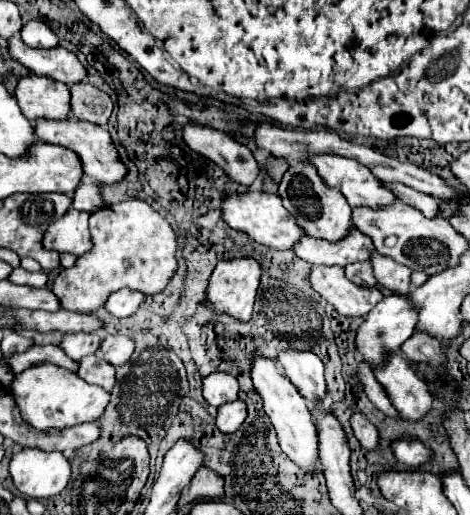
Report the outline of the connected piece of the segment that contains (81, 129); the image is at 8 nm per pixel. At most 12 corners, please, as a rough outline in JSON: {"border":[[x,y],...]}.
{"border":[[37,120],[41,142],[73,150],[99,184],[127,164],[109,130],[83,120]]}

